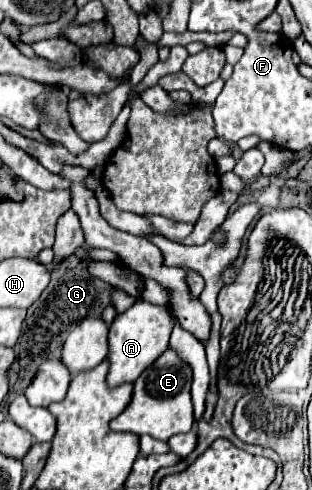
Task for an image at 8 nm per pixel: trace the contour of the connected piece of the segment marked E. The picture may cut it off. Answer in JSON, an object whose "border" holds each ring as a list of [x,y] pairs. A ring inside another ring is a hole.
{"border":[[[164,351],[162,359],[146,371],[146,375],[138,377],[134,383],[134,393],[130,405],[110,421],[112,431],[126,431],[134,435],[150,435],[154,439],[166,441],[170,435],[188,433],[194,425],[192,399],[190,399],[190,367],[180,363],[174,351]]]}

